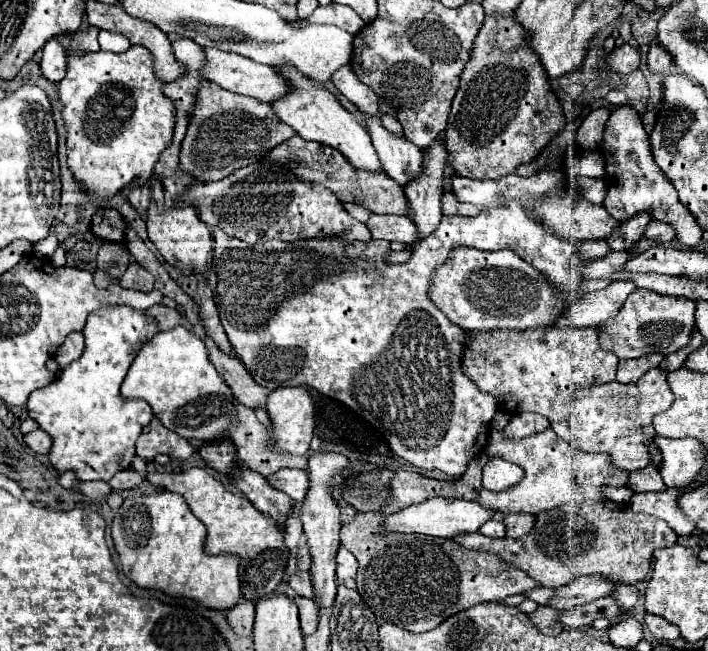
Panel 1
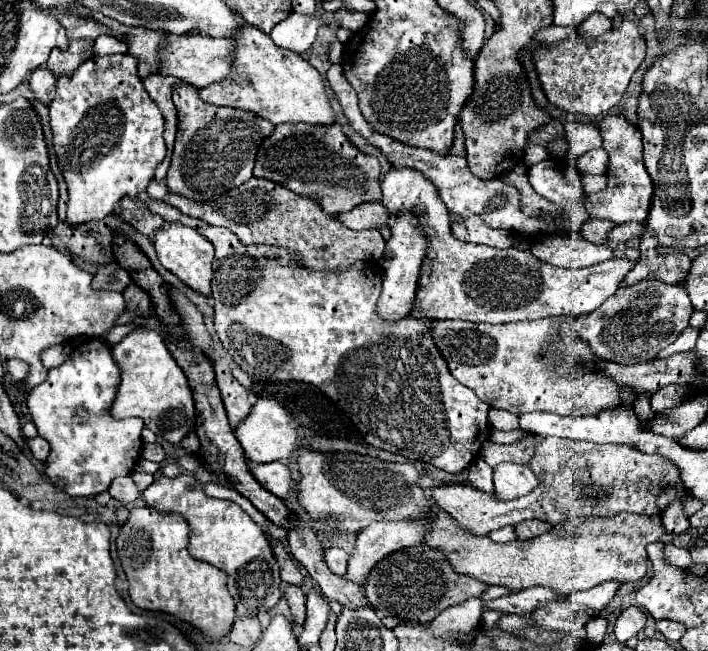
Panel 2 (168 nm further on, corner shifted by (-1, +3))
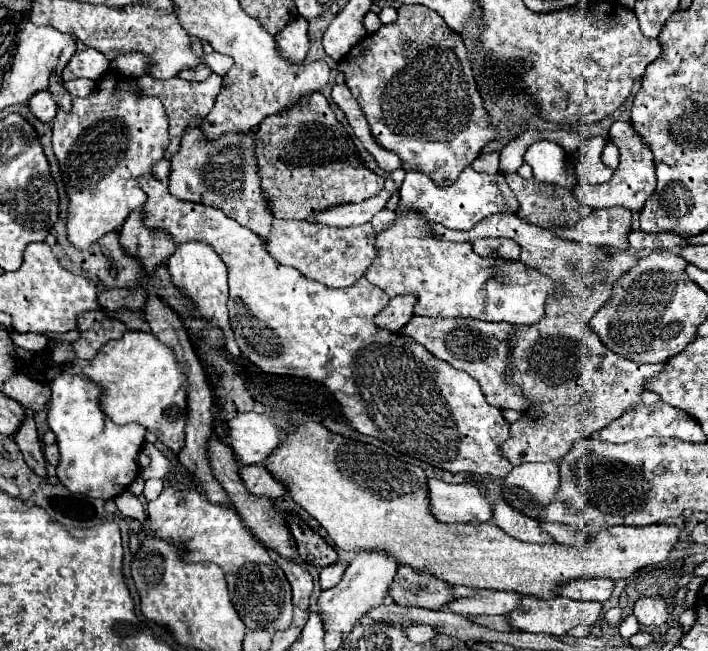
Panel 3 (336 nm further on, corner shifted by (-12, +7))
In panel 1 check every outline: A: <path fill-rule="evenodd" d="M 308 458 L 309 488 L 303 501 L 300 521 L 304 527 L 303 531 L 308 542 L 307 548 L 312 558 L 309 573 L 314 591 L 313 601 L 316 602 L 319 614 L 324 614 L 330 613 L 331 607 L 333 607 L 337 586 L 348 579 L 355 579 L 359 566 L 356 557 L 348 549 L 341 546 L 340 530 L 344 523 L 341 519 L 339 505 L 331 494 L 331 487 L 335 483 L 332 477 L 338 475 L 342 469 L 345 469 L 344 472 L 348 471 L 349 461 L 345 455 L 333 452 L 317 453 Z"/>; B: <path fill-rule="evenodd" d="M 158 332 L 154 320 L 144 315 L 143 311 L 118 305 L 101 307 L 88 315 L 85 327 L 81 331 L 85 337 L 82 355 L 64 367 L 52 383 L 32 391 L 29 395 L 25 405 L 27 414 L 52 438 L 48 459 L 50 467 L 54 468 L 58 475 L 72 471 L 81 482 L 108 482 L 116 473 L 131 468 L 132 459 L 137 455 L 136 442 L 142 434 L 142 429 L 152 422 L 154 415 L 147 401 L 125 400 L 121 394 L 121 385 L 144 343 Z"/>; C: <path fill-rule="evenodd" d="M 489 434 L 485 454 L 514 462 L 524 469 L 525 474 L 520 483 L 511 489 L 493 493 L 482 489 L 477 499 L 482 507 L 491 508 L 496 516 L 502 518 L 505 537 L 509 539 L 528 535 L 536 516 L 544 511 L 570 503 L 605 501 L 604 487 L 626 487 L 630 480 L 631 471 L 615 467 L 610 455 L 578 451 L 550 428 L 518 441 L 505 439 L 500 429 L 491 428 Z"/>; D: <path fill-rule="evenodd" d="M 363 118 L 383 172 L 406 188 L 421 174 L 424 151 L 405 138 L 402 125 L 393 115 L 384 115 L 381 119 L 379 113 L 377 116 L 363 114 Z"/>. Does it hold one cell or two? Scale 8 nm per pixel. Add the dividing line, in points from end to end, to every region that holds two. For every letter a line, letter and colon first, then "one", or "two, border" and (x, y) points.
A: two, border (341, 546), (337, 549), (335, 555), (335, 579), (338, 584)
B: one
C: two, border (535, 516), (529, 513), (512, 512), (503, 514), (500, 517)
D: two, border (380, 118), (380, 123), (388, 131), (403, 136)

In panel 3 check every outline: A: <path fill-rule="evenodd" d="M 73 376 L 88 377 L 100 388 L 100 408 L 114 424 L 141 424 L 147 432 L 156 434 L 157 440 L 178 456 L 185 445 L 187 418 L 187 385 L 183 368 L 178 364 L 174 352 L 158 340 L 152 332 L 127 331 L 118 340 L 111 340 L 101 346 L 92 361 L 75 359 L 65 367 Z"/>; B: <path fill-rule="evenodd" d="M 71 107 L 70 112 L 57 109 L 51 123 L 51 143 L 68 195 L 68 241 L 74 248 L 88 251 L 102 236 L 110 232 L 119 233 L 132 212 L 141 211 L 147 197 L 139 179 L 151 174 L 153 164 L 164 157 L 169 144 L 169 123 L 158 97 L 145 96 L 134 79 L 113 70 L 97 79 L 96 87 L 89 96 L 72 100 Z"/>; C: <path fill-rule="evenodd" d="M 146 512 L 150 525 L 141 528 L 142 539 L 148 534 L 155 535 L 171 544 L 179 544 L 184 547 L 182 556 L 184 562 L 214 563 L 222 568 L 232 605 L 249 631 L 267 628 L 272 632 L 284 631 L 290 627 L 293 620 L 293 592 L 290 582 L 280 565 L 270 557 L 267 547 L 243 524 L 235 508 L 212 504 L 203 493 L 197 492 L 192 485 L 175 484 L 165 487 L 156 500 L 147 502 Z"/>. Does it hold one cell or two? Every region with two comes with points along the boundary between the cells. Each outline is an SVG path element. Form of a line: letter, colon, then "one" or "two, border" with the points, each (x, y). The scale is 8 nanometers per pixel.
A: one
B: one
C: one

